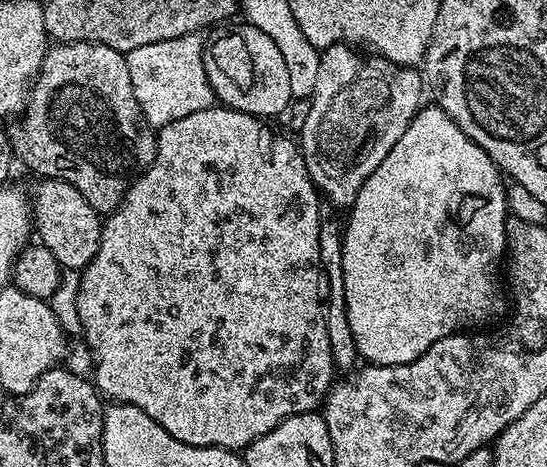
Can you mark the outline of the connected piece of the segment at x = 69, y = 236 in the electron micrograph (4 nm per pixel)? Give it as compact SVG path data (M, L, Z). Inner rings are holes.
M58 178L39 180L30 197L32 221L39 242L55 255L66 271L84 269L99 250L102 241L102 217L76 187Z

